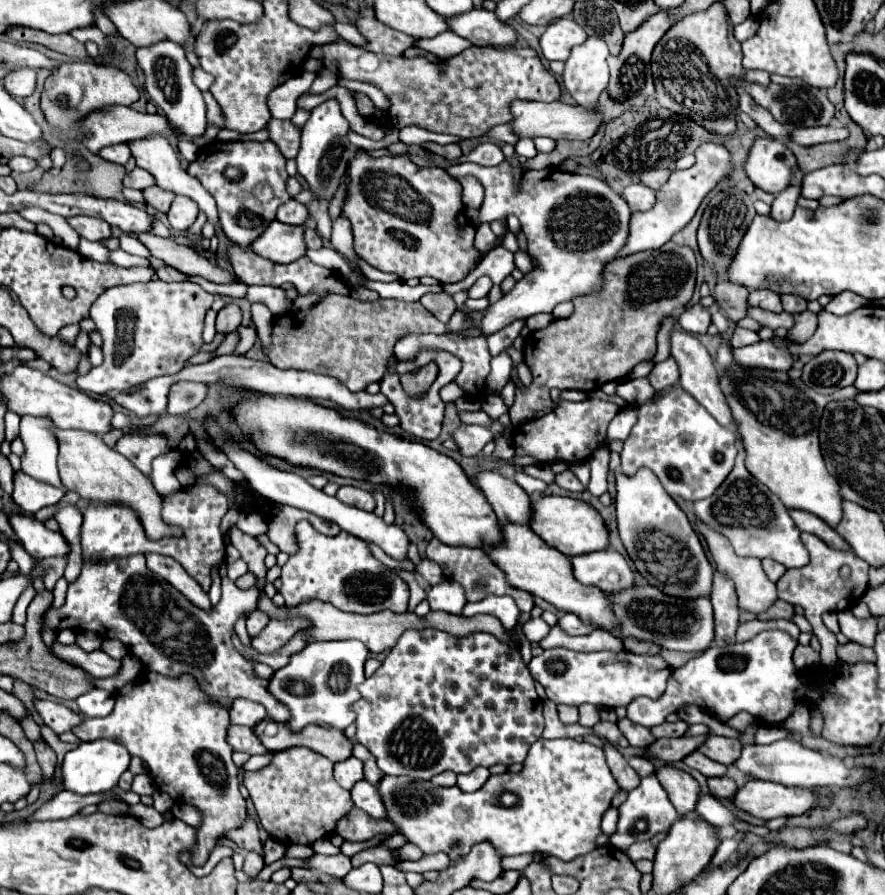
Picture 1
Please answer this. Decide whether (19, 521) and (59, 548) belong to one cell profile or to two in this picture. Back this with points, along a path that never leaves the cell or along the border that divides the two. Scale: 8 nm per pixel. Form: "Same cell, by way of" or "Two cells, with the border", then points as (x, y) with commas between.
Same cell, by way of (48, 547)

